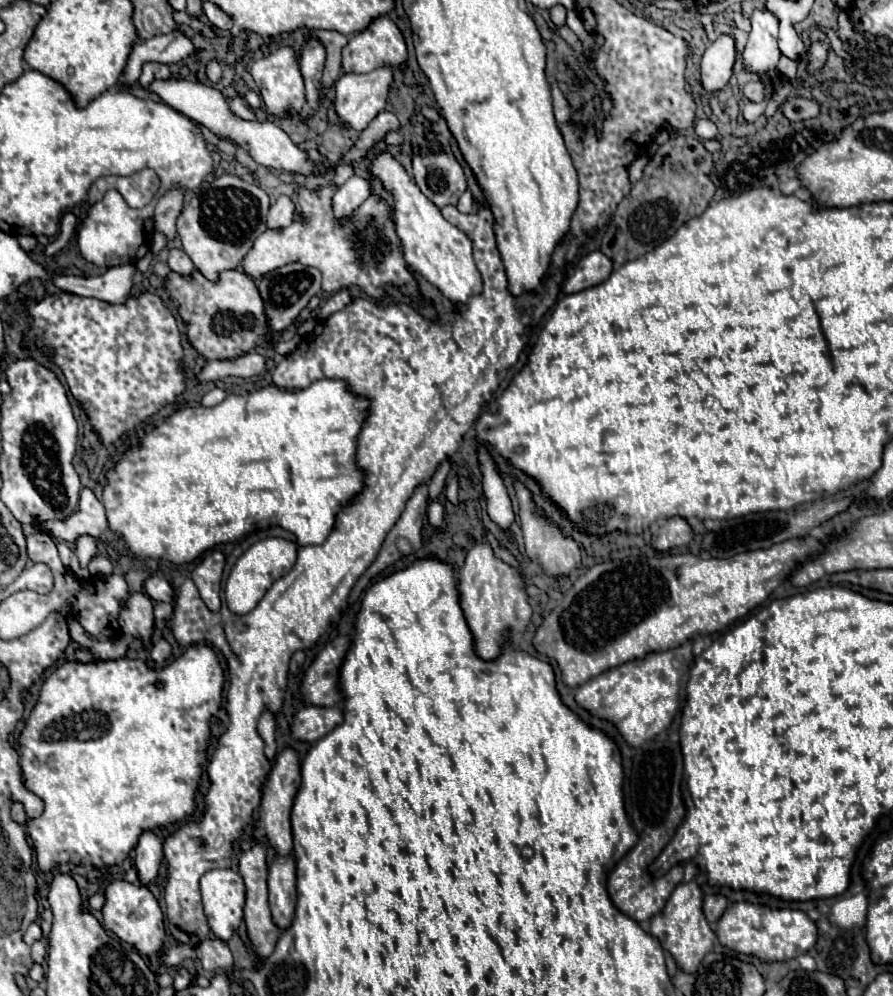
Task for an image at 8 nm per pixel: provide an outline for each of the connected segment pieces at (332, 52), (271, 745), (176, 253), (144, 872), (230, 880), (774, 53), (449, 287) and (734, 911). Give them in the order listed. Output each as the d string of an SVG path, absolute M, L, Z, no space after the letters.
M311 30L311 34L315 38L321 38L321 44L325 46L325 52L327 52L327 64L325 64L325 72L323 72L323 80L321 80L323 90L327 90L339 78L341 50L347 44L347 36L341 32L335 32L335 30Z
M263 710L257 730L259 730L259 736L265 742L265 756L269 760L273 760L275 758L275 736L273 736L273 732L275 732L275 714L271 710Z
M171 250L169 252L169 268L177 274L185 274L185 278L189 278L189 274L193 274L195 266L189 260L189 256L183 250Z
M143 832L135 852L137 852L135 854L135 868L137 868L137 876L139 876L137 884L149 886L151 882L155 882L157 872L159 872L159 864L163 858L161 840L157 838L155 832Z
M231 868L211 870L201 878L201 896L213 934L221 940L229 940L243 918L243 878Z
M755 10L751 14L751 24L753 28L743 52L743 62L751 72L761 74L767 68L775 68L781 58L781 50L777 46L779 26L777 18L773 18L769 10Z
M379 152L371 162L369 172L395 198L393 224L401 240L405 262L427 282L437 286L451 302L467 302L471 294L479 294L483 290L483 280L473 260L473 242L467 238L467 234L441 216L441 210L433 206L433 202L429 202L421 190L417 190L417 184L407 174L405 166L391 152Z
M737 902L725 910L715 928L717 940L721 946L735 950L739 954L749 954L767 962L791 960L817 942L817 926L799 910L771 910L767 906L755 906L747 902Z

